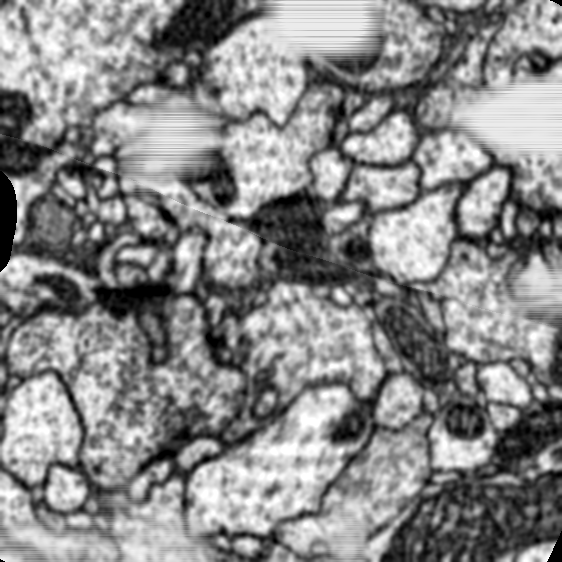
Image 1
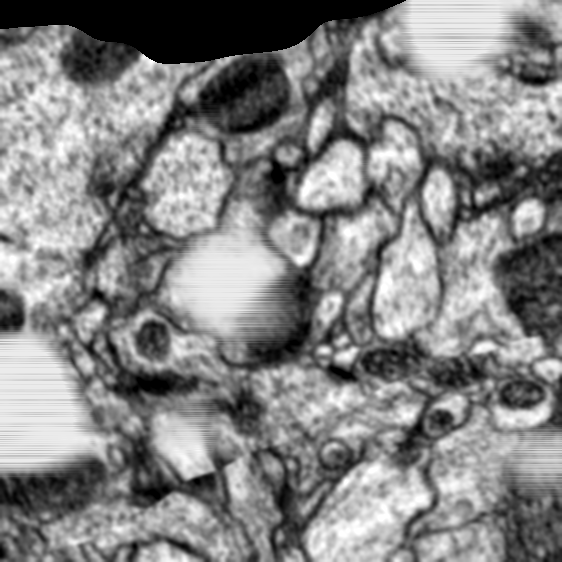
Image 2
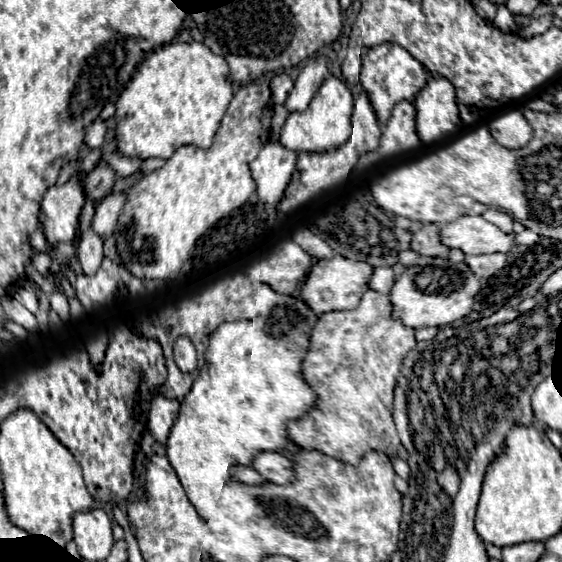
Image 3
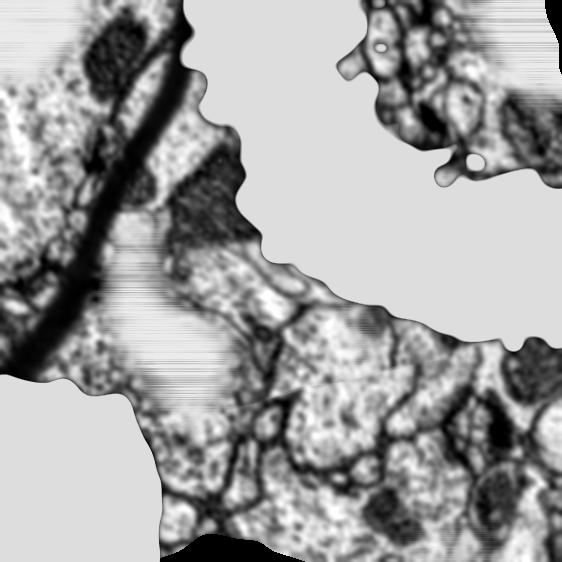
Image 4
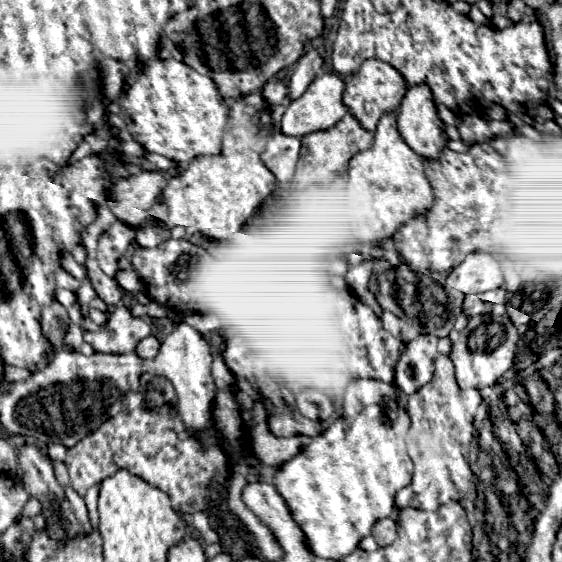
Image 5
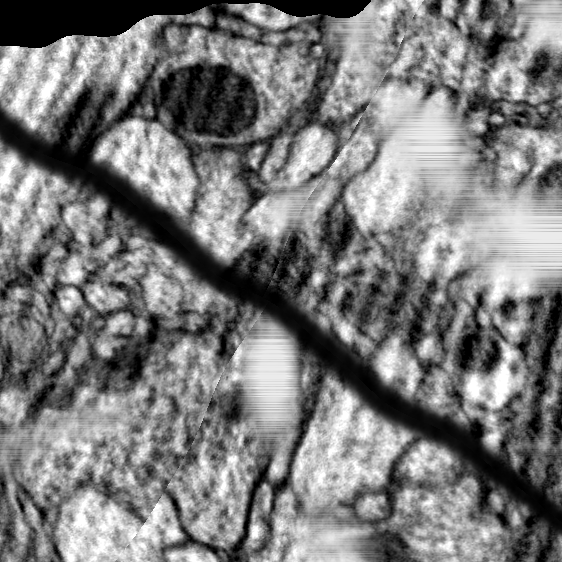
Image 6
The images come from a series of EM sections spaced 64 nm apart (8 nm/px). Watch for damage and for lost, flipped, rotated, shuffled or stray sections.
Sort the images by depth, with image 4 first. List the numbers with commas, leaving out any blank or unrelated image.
4, 6, 1, 3, 5, 2

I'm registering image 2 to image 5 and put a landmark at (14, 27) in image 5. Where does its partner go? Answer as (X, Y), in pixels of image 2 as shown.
(33, 120)

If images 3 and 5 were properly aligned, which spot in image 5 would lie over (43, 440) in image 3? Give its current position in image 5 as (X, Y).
(135, 486)

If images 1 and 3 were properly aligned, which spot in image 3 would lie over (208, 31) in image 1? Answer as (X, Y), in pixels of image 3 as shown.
(115, 78)

